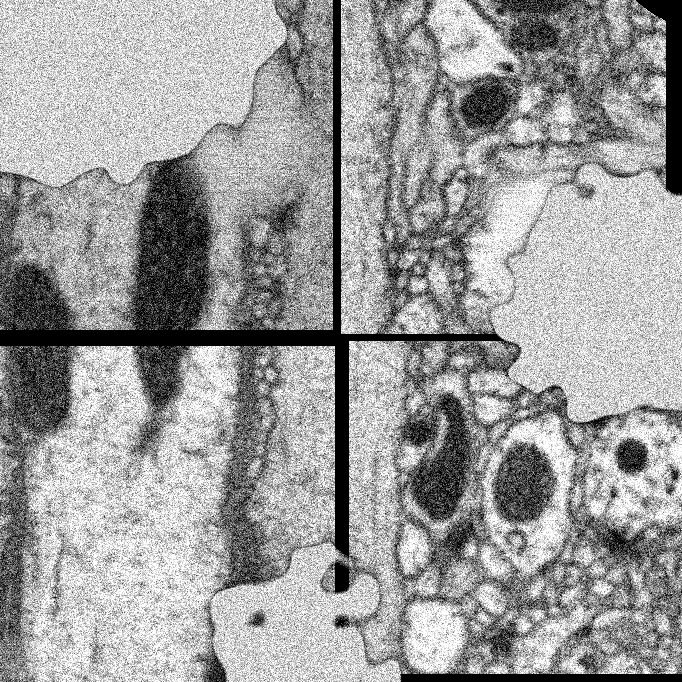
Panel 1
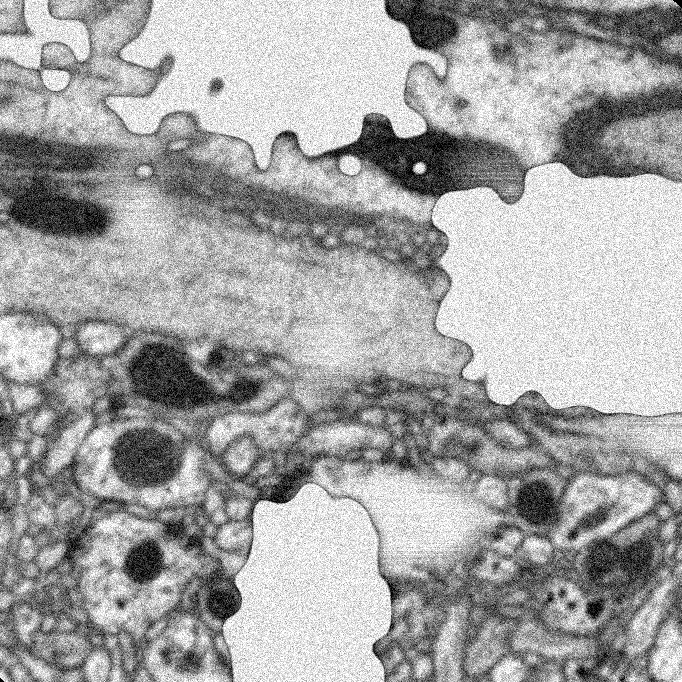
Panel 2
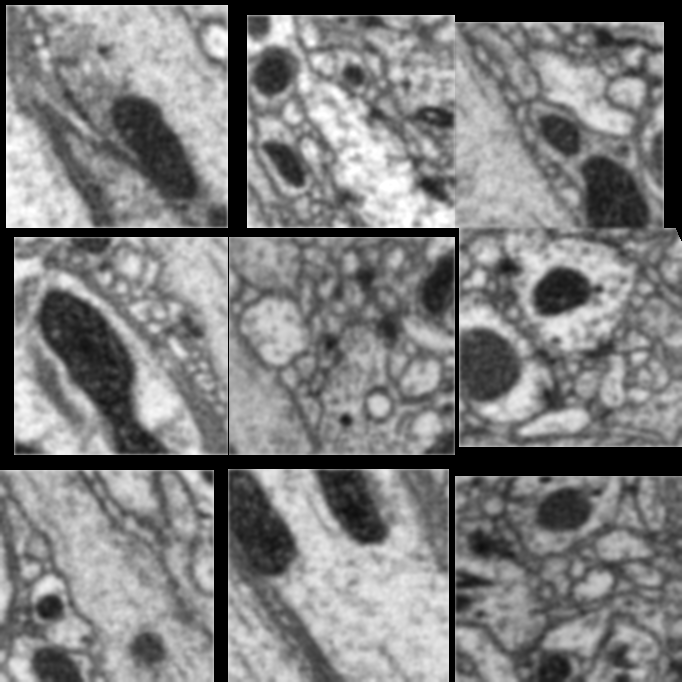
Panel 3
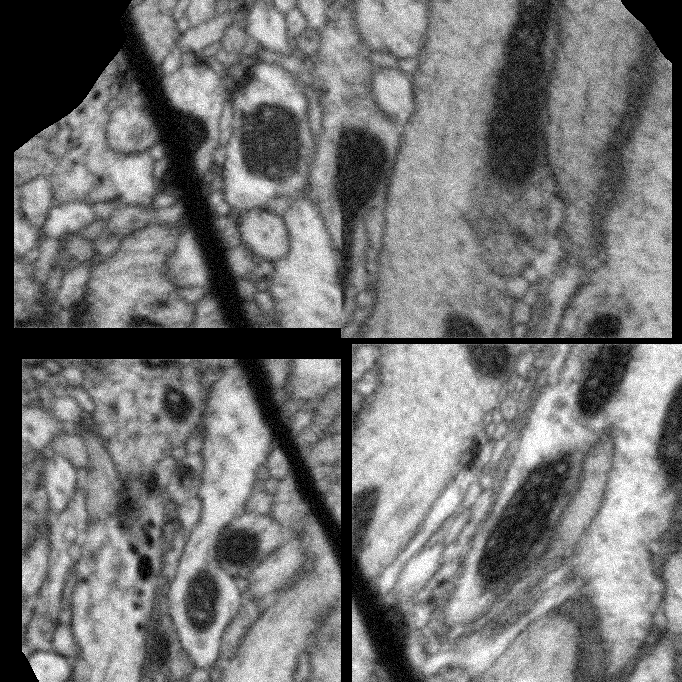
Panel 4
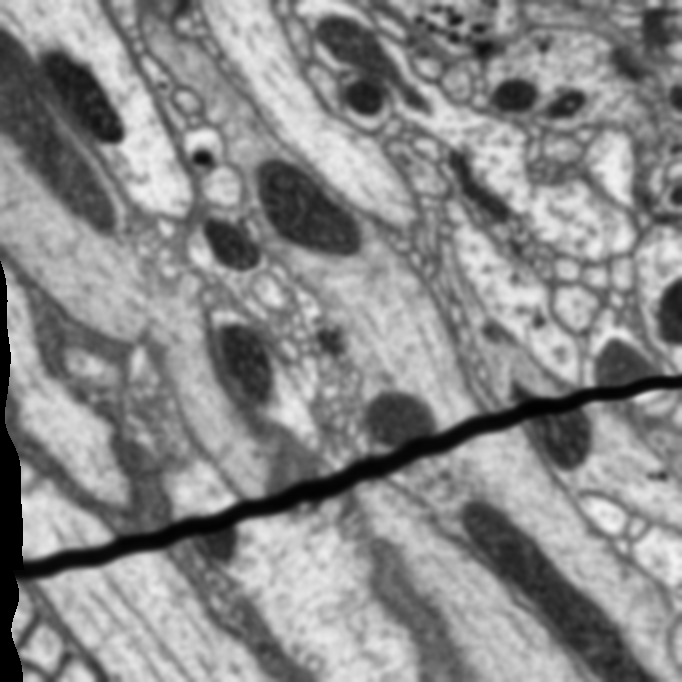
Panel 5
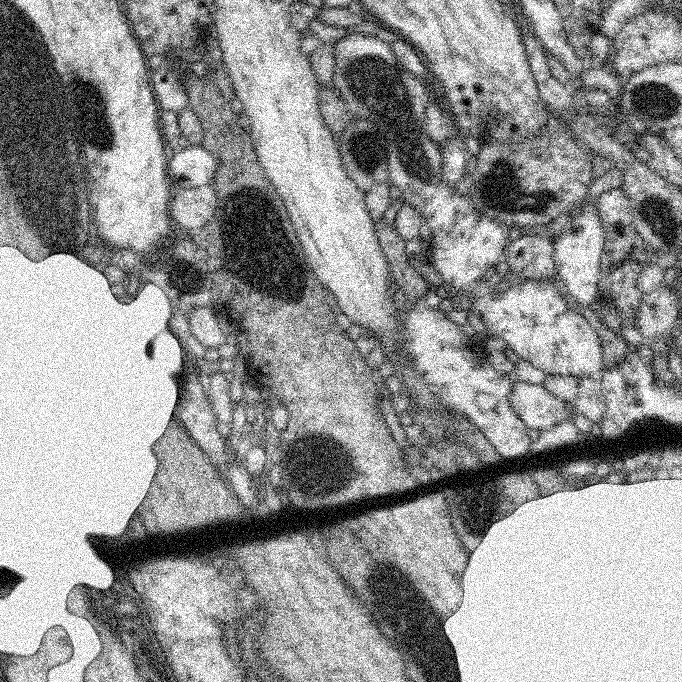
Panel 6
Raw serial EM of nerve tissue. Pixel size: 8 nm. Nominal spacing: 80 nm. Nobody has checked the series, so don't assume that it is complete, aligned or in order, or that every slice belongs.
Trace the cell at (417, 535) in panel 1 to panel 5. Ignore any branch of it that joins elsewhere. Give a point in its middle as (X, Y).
(607, 516)

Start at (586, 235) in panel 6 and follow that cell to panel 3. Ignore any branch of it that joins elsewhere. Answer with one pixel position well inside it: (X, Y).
(497, 668)

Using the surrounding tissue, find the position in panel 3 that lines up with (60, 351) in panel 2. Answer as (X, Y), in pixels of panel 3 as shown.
(252, 290)

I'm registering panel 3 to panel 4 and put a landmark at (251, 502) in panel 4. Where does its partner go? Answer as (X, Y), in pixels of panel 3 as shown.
(296, 113)

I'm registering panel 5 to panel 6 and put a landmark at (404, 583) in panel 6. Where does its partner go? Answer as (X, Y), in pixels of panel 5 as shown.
(499, 515)

